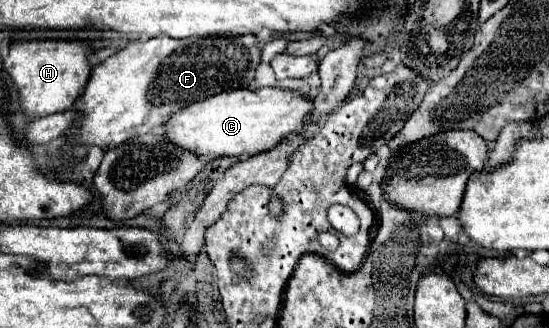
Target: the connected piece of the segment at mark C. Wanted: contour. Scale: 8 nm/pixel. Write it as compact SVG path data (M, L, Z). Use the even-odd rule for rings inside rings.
M238 88L218 96L204 98L188 108L176 112L162 128L164 136L186 150L202 154L204 158L260 154L276 148L290 134L300 134L306 118L314 112L310 98L302 92L282 88Z

